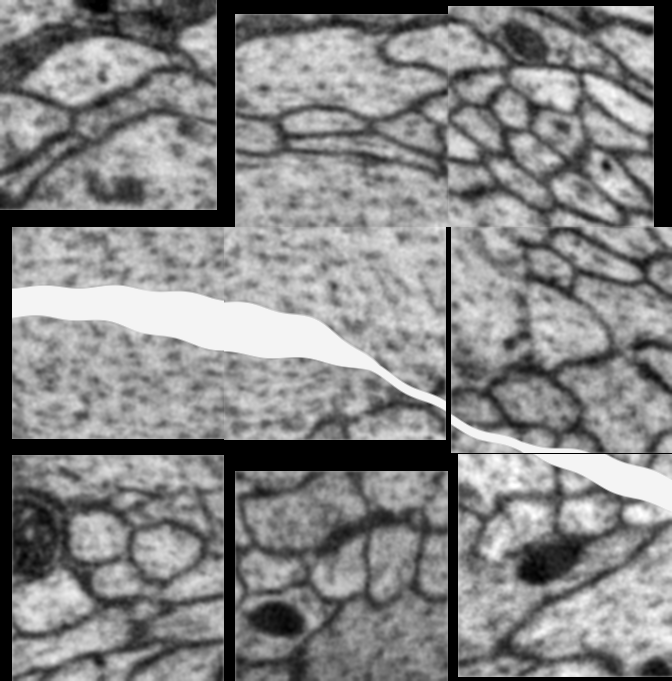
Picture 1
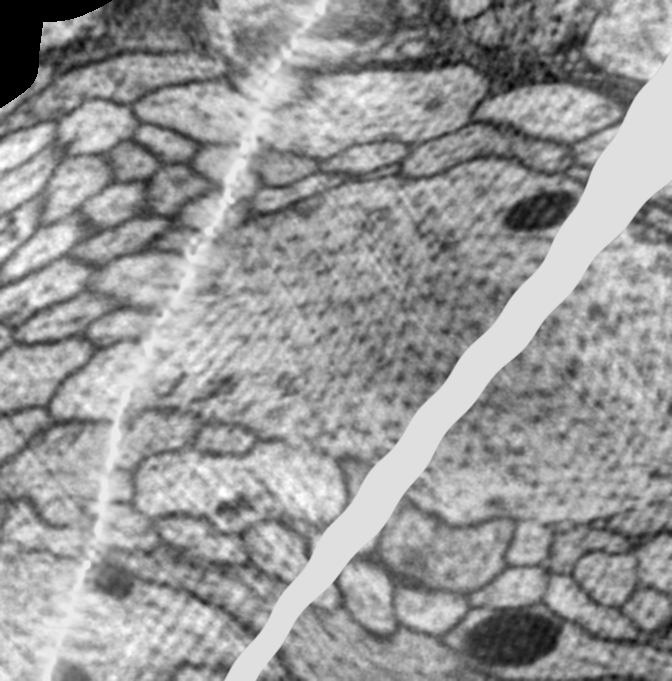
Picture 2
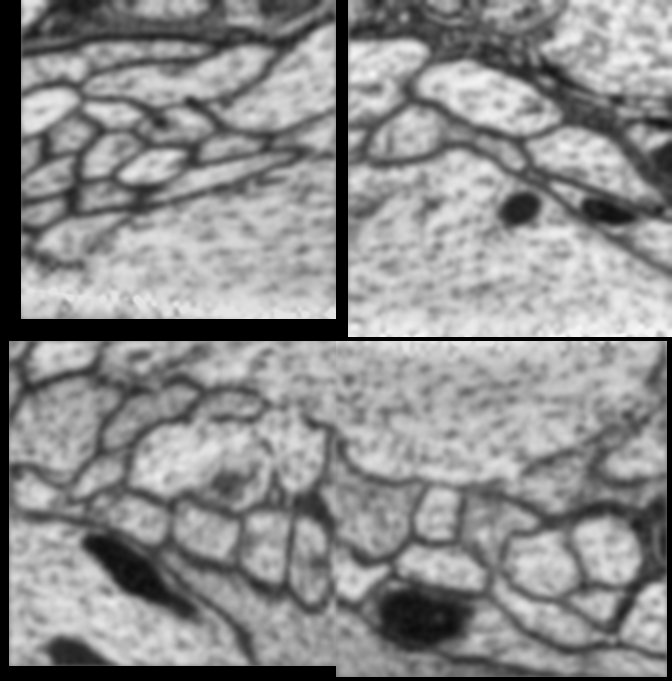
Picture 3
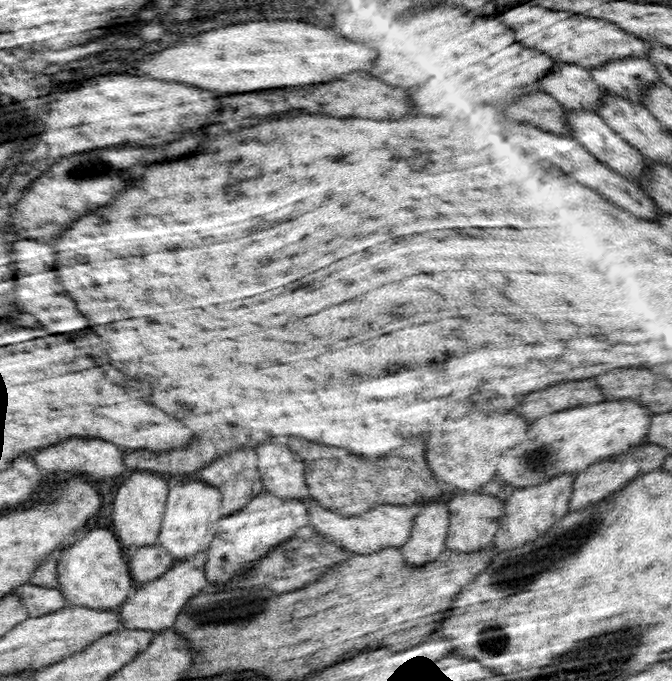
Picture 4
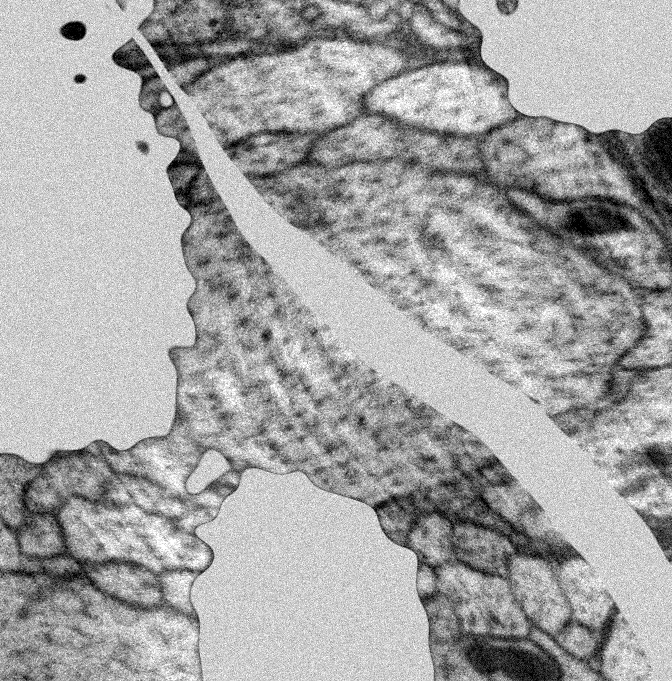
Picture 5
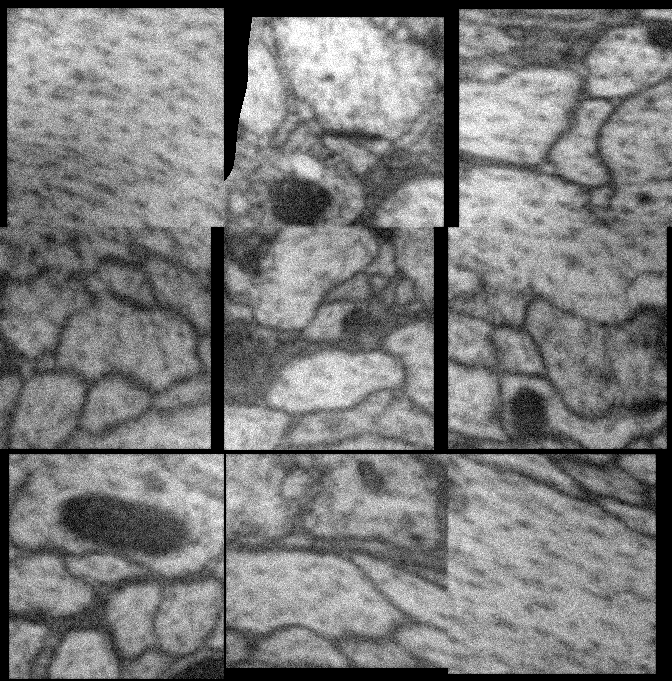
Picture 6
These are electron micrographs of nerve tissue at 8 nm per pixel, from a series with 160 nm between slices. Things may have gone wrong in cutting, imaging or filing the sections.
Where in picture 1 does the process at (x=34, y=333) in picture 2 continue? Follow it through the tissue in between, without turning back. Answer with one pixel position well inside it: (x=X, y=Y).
(x=585, y=257)

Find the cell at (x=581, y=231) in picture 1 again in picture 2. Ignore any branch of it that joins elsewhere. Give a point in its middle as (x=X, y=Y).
(x=57, y=283)

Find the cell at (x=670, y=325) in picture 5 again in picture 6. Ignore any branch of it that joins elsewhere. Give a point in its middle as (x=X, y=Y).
(x=572, y=154)

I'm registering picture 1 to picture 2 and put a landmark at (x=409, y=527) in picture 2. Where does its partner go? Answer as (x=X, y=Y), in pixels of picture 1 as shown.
(x=342, y=494)

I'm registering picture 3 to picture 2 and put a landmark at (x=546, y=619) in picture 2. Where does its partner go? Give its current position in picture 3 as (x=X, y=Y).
(x=466, y=600)

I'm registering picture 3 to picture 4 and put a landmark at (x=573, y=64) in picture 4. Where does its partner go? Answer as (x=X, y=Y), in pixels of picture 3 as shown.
(x=136, y=115)

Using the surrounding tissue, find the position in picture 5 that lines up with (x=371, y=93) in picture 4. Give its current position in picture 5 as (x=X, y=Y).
(x=388, y=128)

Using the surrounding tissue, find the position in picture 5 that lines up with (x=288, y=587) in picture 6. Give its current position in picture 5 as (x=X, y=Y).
(x=241, y=104)

